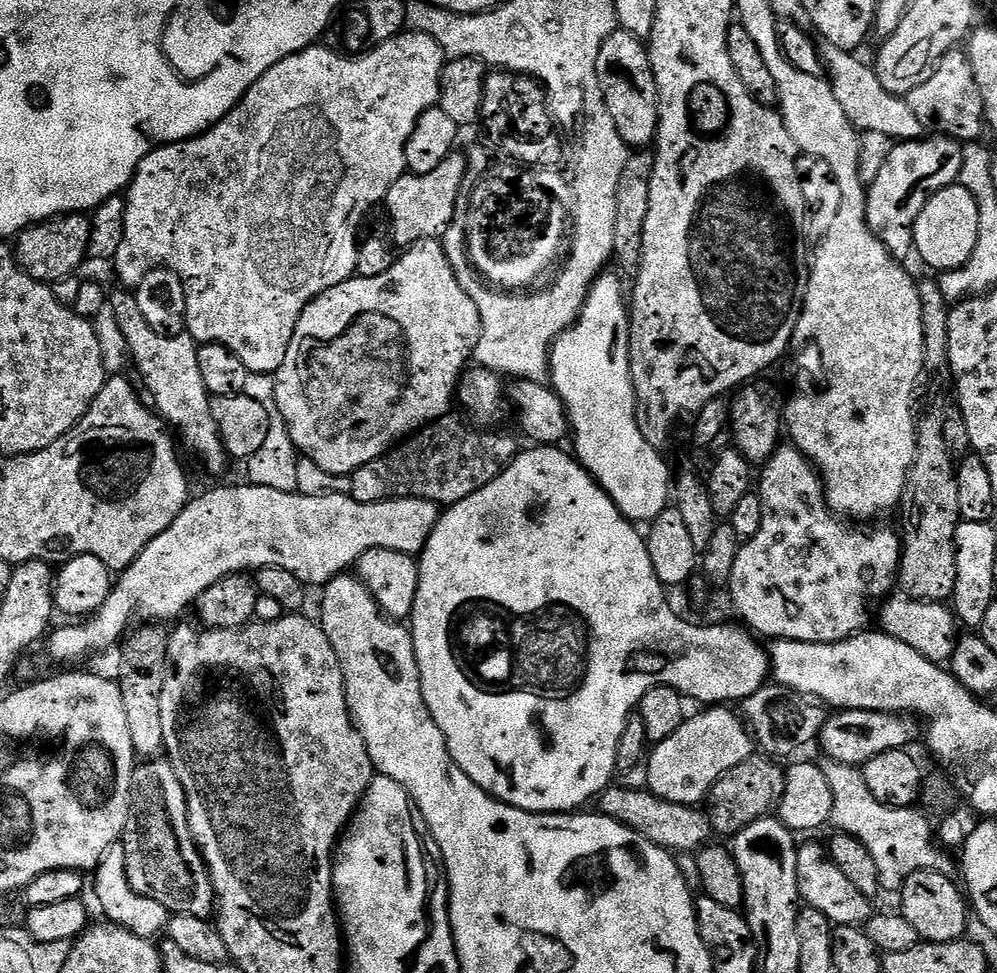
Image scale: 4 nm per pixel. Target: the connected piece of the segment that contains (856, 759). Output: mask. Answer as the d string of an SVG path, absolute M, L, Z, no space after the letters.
M840 710L825 719L818 737L818 745L827 759L843 764L863 766L870 758L890 750L911 749L912 743L922 736L922 724L915 715L895 712L867 712L866 710Z

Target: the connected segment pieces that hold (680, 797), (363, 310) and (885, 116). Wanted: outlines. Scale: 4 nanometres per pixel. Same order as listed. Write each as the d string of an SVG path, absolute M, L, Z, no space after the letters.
M712 706L700 710L697 716L689 715L684 725L670 734L670 738L655 745L646 760L647 791L666 802L696 806L699 800L701 803L707 797L718 778L753 756L754 741L743 719L728 711L732 710Z
M424 240L421 244L413 244L397 259L386 274L378 278L362 278L356 276L351 280L342 282L330 290L326 290L318 298L314 298L306 306L306 310L298 318L298 326L288 343L286 362L276 373L276 402L275 411L283 416L288 425L288 433L294 442L297 453L303 459L313 460L322 470L339 476L351 476L353 472L366 466L374 458L387 452L389 448L401 443L405 438L417 433L421 428L449 415L451 404L454 404L454 393L457 391L460 378L464 375L470 364L470 357L475 353L476 343L480 341L480 315L478 306L470 302L466 290L458 286L458 278L454 278L454 270L444 253L443 243L434 240Z
M824 44L822 55L826 79L832 85L834 98L838 98L842 110L846 110L846 118L850 118L852 125L860 132L886 134L896 142L918 140L925 135L925 126L914 118L914 110L910 110L907 99L886 90L871 63L863 64L859 55L843 52L833 44Z

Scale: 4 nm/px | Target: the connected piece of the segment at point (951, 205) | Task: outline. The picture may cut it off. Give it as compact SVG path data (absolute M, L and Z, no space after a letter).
M959 182L933 192L922 214L918 214L912 239L915 255L920 255L930 267L945 270L961 268L970 254L974 254L974 246L978 242L978 202L974 202L974 194Z

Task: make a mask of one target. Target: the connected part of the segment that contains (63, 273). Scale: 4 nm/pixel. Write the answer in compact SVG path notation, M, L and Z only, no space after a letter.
M84 214L58 216L54 220L45 220L42 226L27 228L14 240L16 263L26 274L43 284L57 284L62 278L77 275L84 260L89 259L91 219Z

